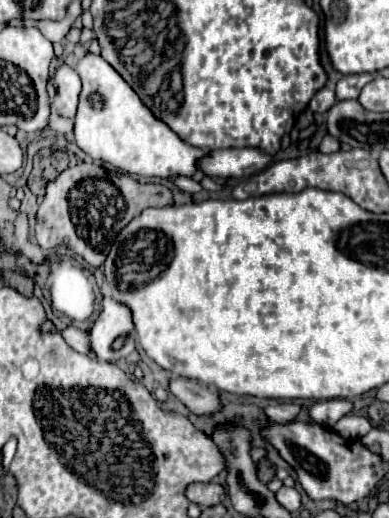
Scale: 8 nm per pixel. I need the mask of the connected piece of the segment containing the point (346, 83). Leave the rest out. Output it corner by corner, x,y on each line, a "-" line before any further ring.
359,73
359,75
345,75
337,81
337,99
357,99
363,85
367,85
373,79
369,73

